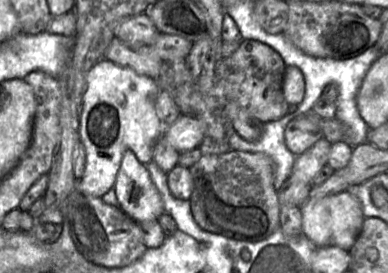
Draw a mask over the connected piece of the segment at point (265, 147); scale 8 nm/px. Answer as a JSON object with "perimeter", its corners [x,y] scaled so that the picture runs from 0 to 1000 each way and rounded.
{"perimeter":[[[745,407],[716,440],[696,443],[675,458],[675,491],[660,516],[644,520],[624,505],[585,451],[585,520],[595,549],[621,557],[670,557],[693,568],[709,597],[706,685],[719,696],[735,656],[753,630],[763,571],[740,542],[732,513],[732,480],[740,454],[760,429]]]}

